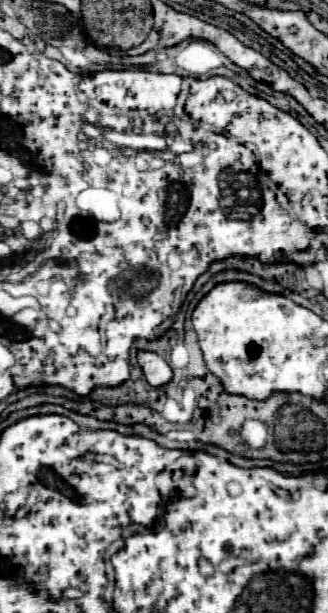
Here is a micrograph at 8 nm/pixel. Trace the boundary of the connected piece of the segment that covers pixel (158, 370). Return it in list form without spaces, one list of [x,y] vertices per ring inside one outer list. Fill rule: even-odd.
[[[141,350],[139,352],[139,366],[143,370],[143,376],[145,380],[151,384],[151,386],[163,386],[163,384],[169,384],[171,378],[173,378],[173,370],[171,366],[155,352],[147,352],[147,350]]]

